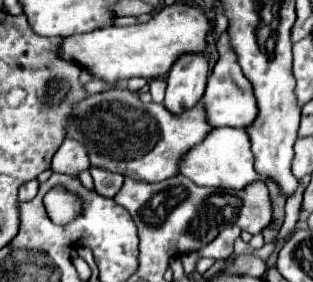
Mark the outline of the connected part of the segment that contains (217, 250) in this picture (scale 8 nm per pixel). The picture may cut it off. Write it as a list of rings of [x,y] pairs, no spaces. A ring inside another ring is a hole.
[[[229,226],[211,244],[207,244],[203,250],[199,250],[199,254],[207,256],[207,258],[215,258],[215,260],[225,260],[227,256],[233,254],[233,242],[239,234],[241,234],[241,228]]]

